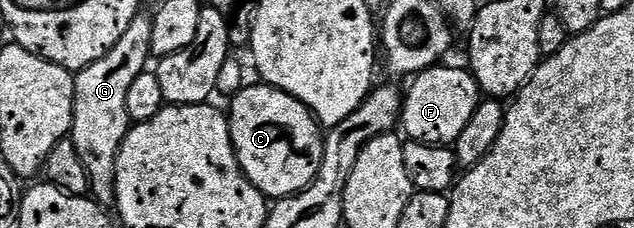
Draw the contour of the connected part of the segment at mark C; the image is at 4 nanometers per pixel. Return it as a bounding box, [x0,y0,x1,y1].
[227,85,324,200]

